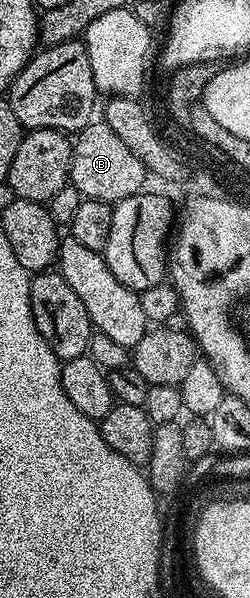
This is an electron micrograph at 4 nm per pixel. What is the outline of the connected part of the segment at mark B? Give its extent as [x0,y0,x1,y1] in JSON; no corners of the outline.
[69,120,146,204]

